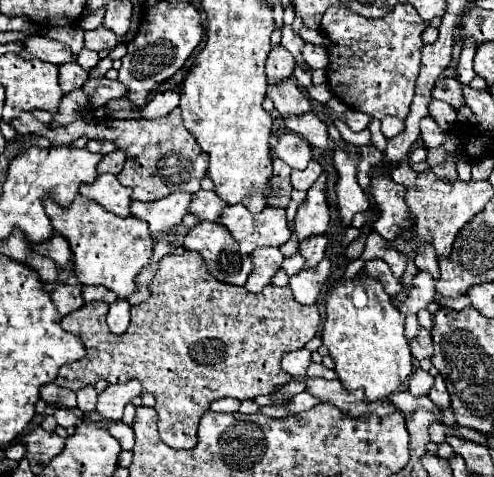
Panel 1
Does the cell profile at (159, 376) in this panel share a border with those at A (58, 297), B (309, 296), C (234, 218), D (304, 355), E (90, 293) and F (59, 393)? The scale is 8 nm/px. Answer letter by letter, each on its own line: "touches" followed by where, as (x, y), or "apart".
A: touches (73, 311)
B: touches (296, 298)
C: apart
D: touches (283, 357)
E: touches (97, 300)
F: touches (64, 387)

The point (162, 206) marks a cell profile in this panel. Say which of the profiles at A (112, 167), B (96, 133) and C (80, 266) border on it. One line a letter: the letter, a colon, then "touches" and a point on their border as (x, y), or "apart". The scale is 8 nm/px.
A: apart
B: touches (162, 197)
C: touches (146, 223)

